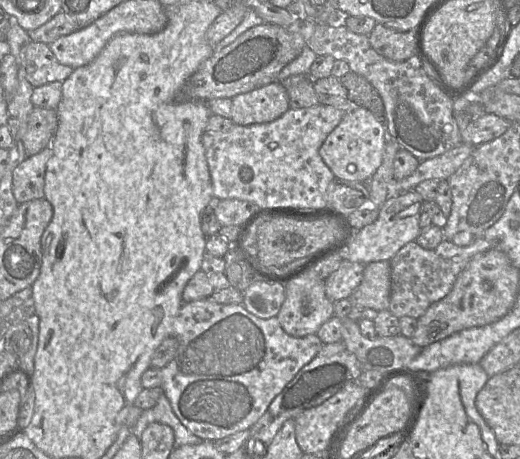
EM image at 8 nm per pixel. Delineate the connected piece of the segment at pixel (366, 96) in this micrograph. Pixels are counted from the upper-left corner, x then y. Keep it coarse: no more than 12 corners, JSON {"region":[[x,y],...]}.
{"region":[[352,71],[340,77],[350,103],[366,108],[387,129],[383,101]]}

